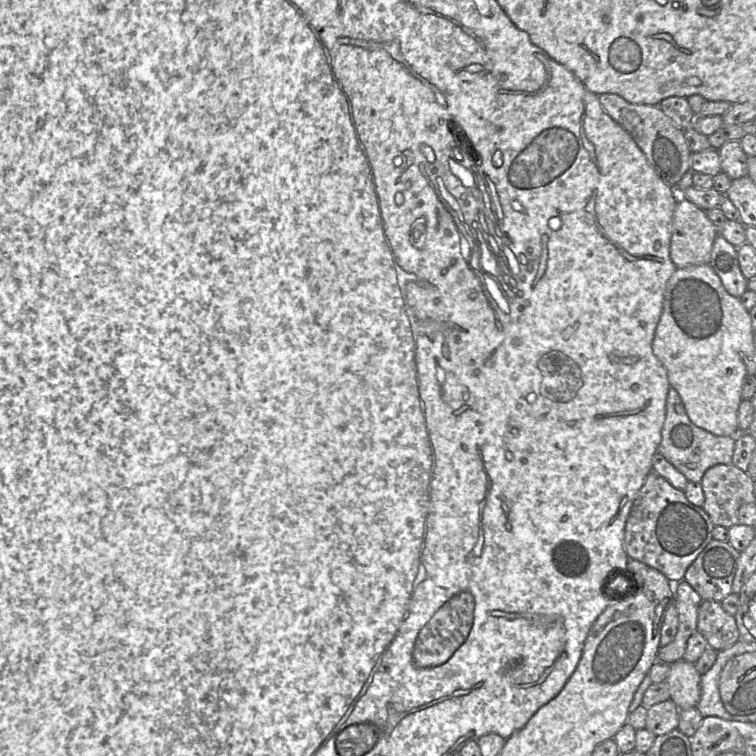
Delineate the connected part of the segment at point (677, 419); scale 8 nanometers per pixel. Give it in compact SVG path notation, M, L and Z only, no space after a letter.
M670 387L666 401L666 417L658 452L688 481L701 482L704 473L719 464L732 463L736 436L716 436L691 422L678 392Z

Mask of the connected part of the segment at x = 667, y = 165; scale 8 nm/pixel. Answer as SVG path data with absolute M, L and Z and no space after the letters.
M603 93L598 98L608 115L633 137L648 163L661 179L675 188L691 168L692 151L688 146L685 130L677 126L658 105L631 103L615 93Z

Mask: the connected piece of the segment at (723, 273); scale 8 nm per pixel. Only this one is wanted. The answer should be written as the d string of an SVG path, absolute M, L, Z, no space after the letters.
M720 234L713 242L708 264L718 275L729 294L740 298L747 290L748 279L741 272L737 248Z

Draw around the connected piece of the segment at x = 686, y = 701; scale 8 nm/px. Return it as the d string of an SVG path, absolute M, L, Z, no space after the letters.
M684 659L671 663L665 680L669 685L669 699L677 705L679 710L696 707L700 698L701 675L695 663Z

